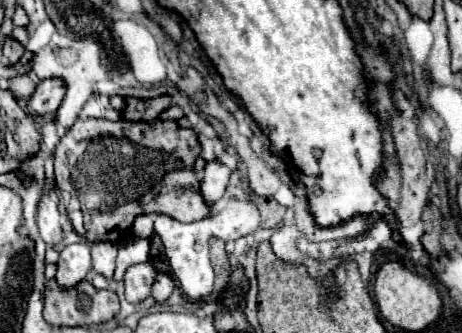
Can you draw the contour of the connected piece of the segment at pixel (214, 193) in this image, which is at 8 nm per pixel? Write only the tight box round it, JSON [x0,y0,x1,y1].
[200,162,230,206]

